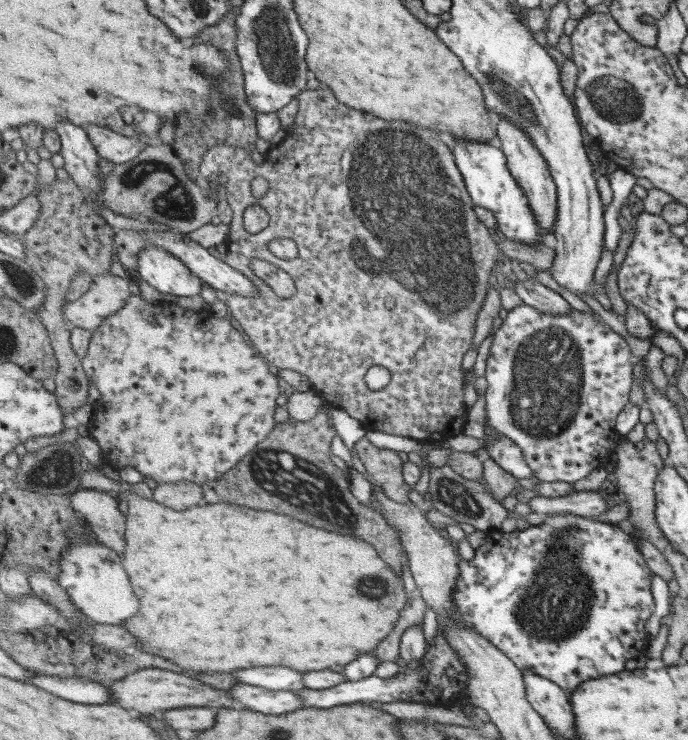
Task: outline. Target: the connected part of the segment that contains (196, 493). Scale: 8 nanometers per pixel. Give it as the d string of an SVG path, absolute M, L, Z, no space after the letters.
M193 482L181 484L159 484L154 489L154 498L159 504L164 504L175 510L183 510L204 504L201 485Z

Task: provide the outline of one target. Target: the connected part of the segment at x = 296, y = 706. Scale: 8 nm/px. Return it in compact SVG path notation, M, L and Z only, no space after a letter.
M236 684L229 692L239 702L235 708L251 708L263 714L285 714L305 708L305 701L297 691L276 691L250 684Z

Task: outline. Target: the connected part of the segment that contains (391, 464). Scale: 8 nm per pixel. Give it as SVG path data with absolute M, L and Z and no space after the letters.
M366 437L359 443L355 444L355 453L359 454L359 458L363 460L362 464L365 466L367 473L370 475L368 480L372 486L380 487L393 500L397 502L410 502L409 492L413 486L406 484L403 474L403 460L399 458L397 451L387 450L385 448L378 448L373 445Z

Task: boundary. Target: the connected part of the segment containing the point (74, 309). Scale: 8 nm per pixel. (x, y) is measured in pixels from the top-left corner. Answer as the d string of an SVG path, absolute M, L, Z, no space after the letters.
M111 273L98 275L95 282L79 300L64 306L64 316L77 326L95 331L104 321L119 312L131 298L129 276L121 278Z

